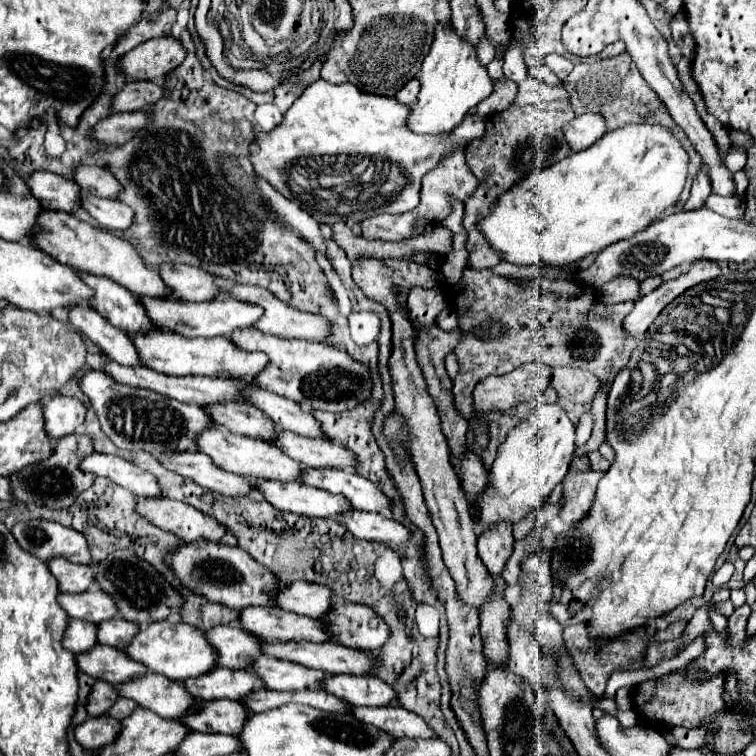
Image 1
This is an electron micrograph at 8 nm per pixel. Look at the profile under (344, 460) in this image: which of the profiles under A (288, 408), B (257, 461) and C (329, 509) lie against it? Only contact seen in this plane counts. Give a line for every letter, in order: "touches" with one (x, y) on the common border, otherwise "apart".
A: touches (299, 434)
B: touches (286, 454)
C: apart

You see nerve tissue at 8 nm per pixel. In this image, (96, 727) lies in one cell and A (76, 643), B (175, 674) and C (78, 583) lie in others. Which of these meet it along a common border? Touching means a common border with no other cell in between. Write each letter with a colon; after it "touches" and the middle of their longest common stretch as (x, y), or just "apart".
A: apart
B: apart
C: apart

